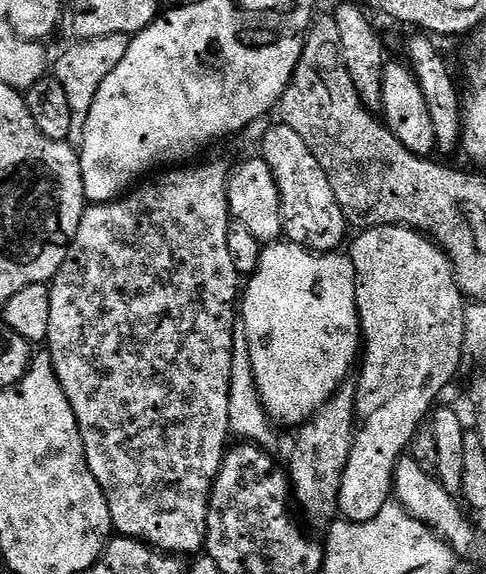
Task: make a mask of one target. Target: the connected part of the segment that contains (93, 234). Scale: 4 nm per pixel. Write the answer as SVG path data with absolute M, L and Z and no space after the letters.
M219 162L190 166L168 169L160 173L163 174L160 178L152 177L147 180L152 182L144 181L116 201L91 204L84 209L77 236L71 242L71 251L50 283L51 316L46 341L46 345L51 346L49 357L55 363L55 374L79 421L89 468L107 493L112 527L124 538L138 538L148 546L176 556L198 555L207 545L211 488L229 449L227 438L232 437L229 402L234 352L233 324L237 317L237 303L241 298L241 275L229 252L229 228L233 221L231 206L227 203L229 170Z

